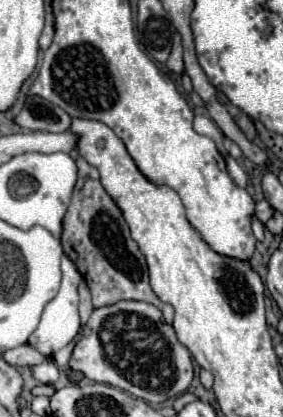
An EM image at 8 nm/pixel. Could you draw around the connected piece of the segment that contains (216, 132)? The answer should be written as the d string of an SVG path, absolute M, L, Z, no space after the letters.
M197 115L195 117L195 123L193 123L193 129L199 133L199 135L205 135L205 137L211 137L215 141L215 145L223 151L223 133L221 129L217 129L217 125L213 125L213 119L205 117L205 115Z

